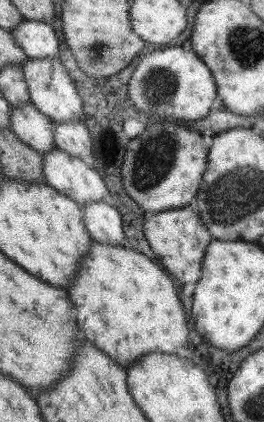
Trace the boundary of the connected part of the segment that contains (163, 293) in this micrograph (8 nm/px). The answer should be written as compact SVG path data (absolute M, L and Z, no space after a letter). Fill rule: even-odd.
M91 240L88 253L76 266L78 269L68 287L68 297L76 309L76 325L82 331L84 339L106 353L116 365L126 369L132 361L140 359L146 353L181 355L180 349L188 347L187 322L172 284L173 279L156 263L132 249L120 245L102 245Z

